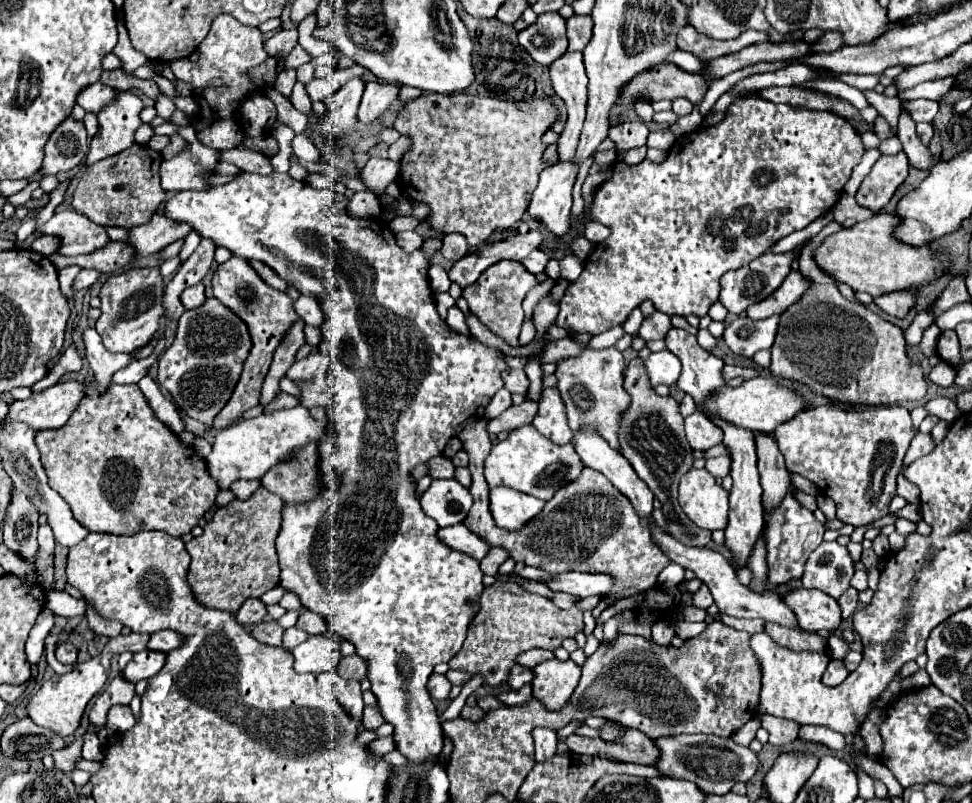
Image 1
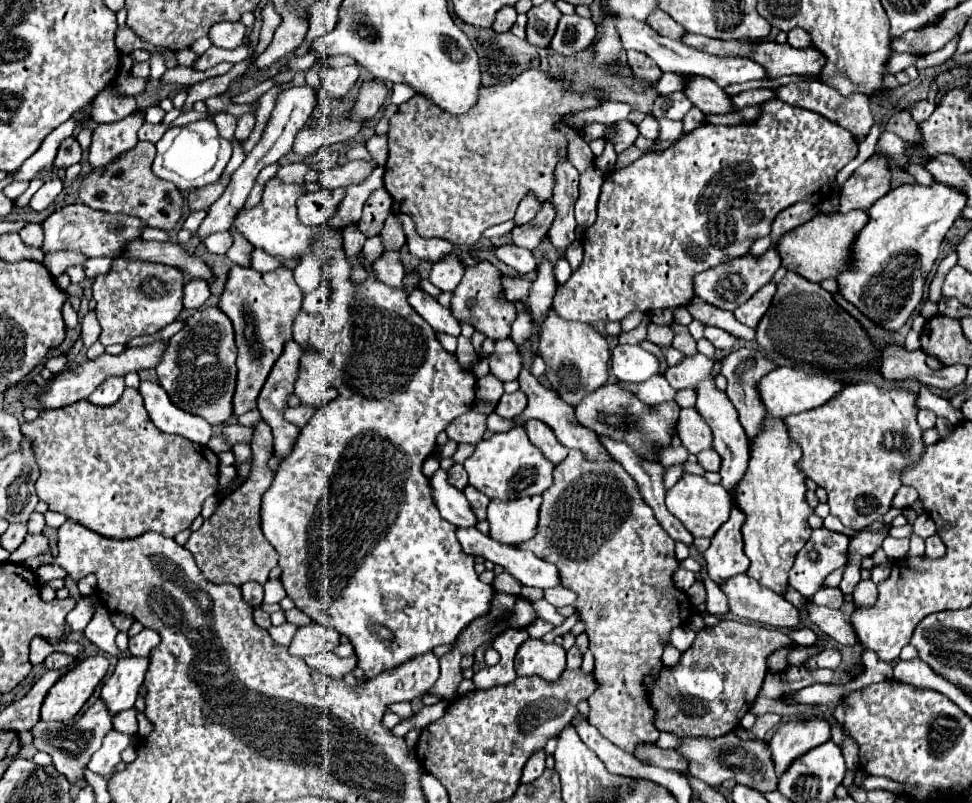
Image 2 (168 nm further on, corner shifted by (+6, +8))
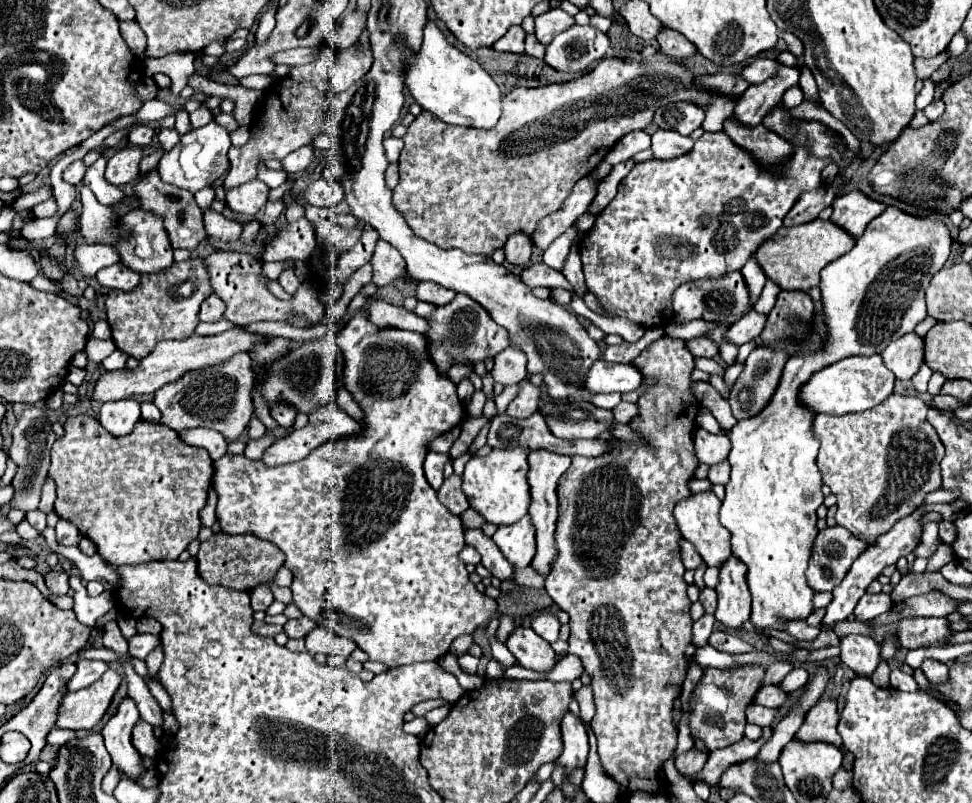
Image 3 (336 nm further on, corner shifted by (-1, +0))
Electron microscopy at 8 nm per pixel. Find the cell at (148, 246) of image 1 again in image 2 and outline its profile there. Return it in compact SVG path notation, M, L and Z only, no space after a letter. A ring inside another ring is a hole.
M220 178L220 182L212 184L212 186L204 186L200 190L192 190L186 196L186 208L188 208L188 212L198 212L198 210L204 210L204 208L212 206L212 202L216 202L220 198L220 194L224 192L228 180L230 178Z

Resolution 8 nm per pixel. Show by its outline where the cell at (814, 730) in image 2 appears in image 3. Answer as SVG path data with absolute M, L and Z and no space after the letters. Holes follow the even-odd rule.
M825 698L817 706L813 706L799 732L795 734L797 740L803 742L829 742L833 746L841 746L841 738L837 734L837 722L839 722L839 712L837 712L837 698Z

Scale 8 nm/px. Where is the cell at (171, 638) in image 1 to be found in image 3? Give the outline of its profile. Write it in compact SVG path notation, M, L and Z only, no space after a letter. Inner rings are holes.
M135 634L127 640L129 644L129 654L135 656L135 658L141 658L145 660L147 654L159 644L159 636L153 636L153 634Z

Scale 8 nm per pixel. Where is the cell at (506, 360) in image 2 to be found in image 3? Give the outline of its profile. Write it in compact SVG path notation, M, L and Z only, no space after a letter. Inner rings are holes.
M507 346L505 350L501 350L493 360L495 360L495 366L491 370L491 376L495 382L501 382L503 386L519 384L527 376L523 352L515 350L513 346Z

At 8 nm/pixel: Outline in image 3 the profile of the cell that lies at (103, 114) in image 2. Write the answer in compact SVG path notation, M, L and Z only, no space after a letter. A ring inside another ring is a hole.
M135 126L129 134L129 142L133 146L149 146L153 142L153 130L147 126Z

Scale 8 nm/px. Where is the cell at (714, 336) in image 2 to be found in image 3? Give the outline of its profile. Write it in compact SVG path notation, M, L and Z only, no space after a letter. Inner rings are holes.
M705 336L687 340L687 350L691 350L693 358L713 358L719 352L715 342L711 338L705 338Z

